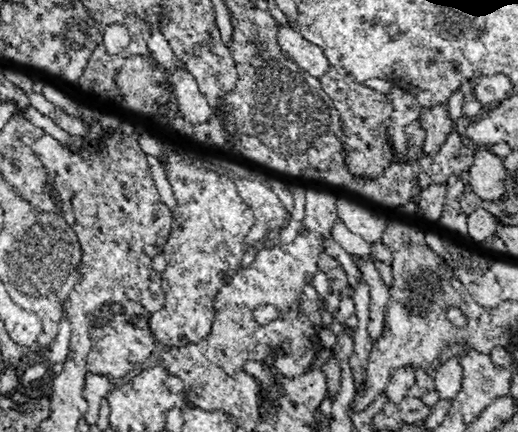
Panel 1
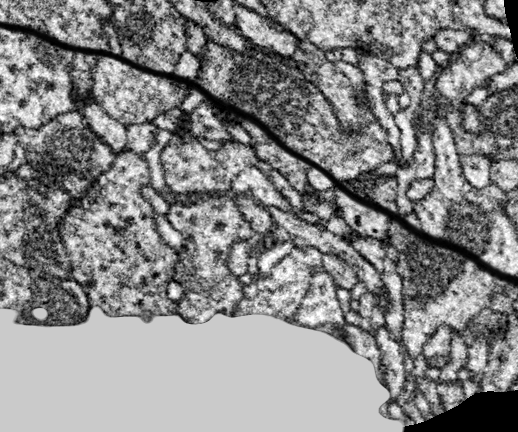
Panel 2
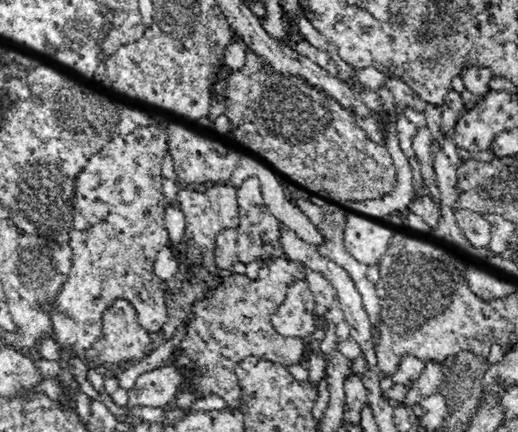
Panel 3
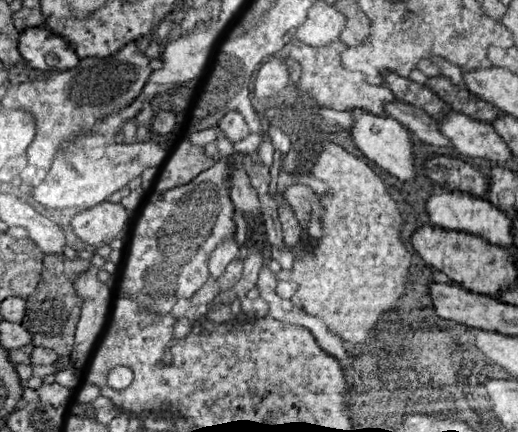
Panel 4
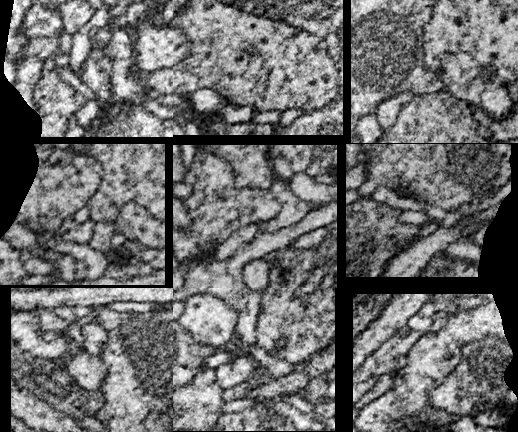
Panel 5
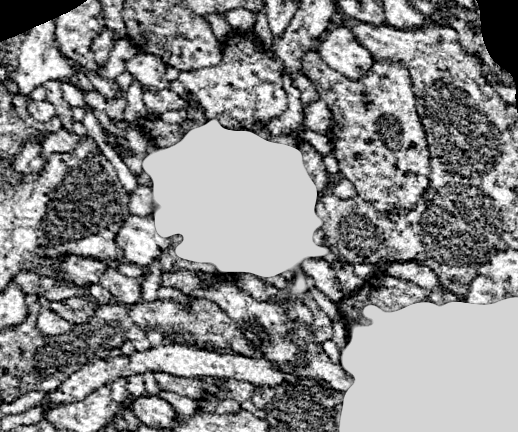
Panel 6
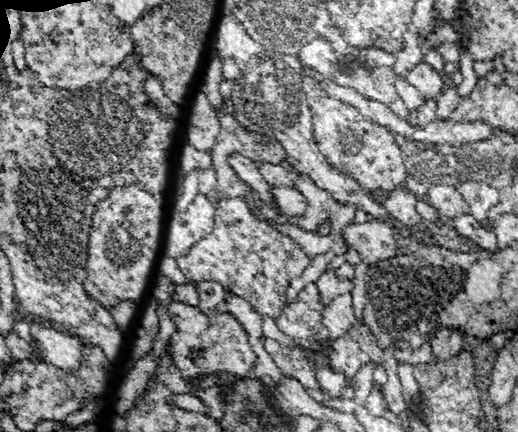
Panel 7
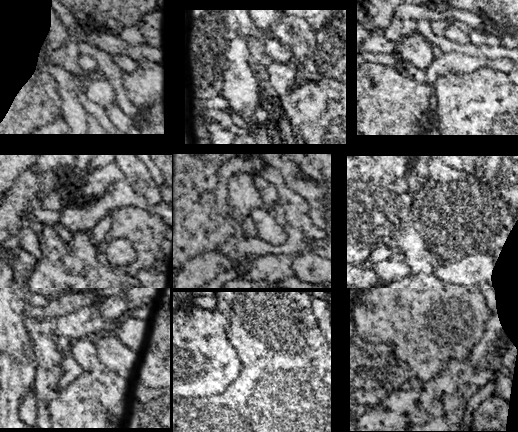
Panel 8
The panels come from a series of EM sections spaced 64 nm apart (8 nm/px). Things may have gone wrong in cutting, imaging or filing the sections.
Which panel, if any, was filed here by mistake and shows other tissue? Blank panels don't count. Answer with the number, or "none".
4

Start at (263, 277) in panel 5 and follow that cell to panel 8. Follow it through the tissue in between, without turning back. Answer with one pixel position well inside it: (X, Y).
(241, 195)

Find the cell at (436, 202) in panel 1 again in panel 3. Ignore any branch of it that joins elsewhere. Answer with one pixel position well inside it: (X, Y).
(426, 209)

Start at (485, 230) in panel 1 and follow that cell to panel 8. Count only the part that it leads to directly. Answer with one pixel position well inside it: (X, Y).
(295, 31)

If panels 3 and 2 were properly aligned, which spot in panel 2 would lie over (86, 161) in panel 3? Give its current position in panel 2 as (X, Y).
(78, 208)

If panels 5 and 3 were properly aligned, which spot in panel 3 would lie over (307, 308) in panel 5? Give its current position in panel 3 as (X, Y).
(338, 154)

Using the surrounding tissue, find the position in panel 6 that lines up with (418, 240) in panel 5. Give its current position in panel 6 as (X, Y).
(319, 375)

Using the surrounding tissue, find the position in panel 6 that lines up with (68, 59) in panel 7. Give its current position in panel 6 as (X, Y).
(512, 282)

